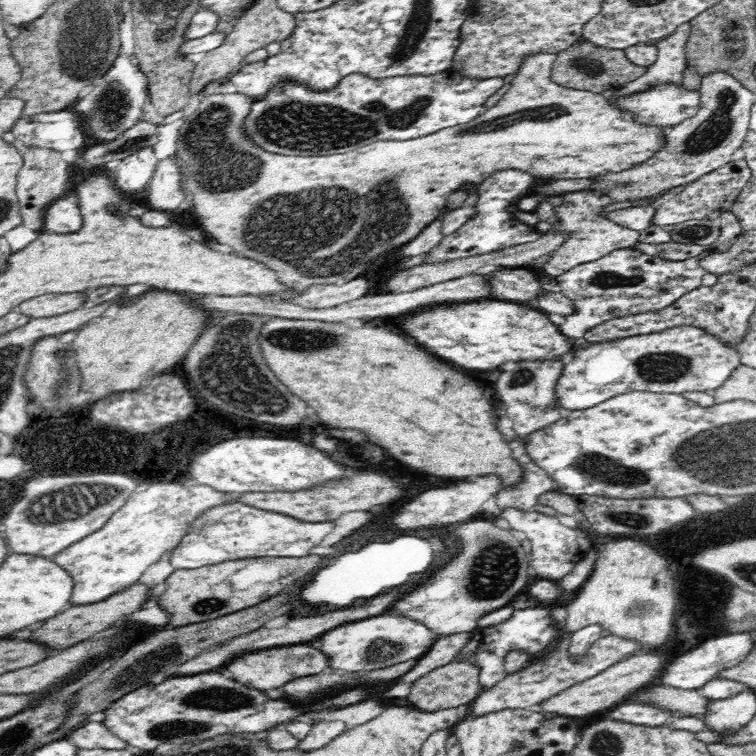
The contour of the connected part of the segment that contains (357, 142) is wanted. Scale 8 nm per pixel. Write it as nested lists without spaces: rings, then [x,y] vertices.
[[[452,68],[438,72],[438,74],[432,74],[432,76],[390,76],[390,78],[380,78],[380,80],[372,80],[363,74],[348,74],[342,80],[338,80],[338,86],[336,88],[332,88],[332,90],[320,90],[320,92],[310,90],[307,86],[293,84],[293,82],[282,82],[280,88],[272,88],[266,96],[262,96],[262,98],[253,97],[252,108],[250,108],[248,116],[244,118],[244,135],[248,135],[265,152],[274,152],[274,154],[280,154],[282,156],[316,157],[345,154],[379,140],[412,140],[434,134],[434,132],[448,127],[464,126],[477,116],[483,115],[486,112],[484,103],[499,88],[502,88],[504,83],[504,79],[500,77],[484,78],[484,80],[468,78],[467,76],[462,76],[457,70],[454,71]]]

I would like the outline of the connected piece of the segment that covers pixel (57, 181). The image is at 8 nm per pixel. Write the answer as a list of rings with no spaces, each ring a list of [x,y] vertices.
[[[28,147],[23,156],[23,166],[19,171],[16,183],[16,194],[19,198],[21,224],[26,228],[34,229],[37,233],[43,231],[44,216],[50,202],[62,198],[66,191],[72,187],[70,182],[70,169],[72,165],[56,150],[42,147]]]

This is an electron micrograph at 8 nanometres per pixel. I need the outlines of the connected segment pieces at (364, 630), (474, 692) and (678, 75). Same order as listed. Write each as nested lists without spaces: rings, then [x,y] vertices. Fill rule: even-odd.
[[[386,614],[338,626],[322,634],[316,644],[322,652],[326,652],[326,656],[330,658],[330,666],[334,670],[340,668],[346,672],[364,672],[364,670],[368,672],[408,660],[420,660],[433,648],[439,638],[438,634],[424,624],[418,624],[404,615]]]
[[[454,662],[432,670],[412,684],[406,703],[426,712],[471,705],[482,692],[478,670],[479,667],[470,662]]]
[[[680,24],[673,33],[660,40],[655,45],[659,50],[656,62],[647,67],[646,72],[636,80],[623,84],[615,90],[615,96],[634,94],[640,90],[648,90],[658,84],[682,84],[684,67],[687,64],[687,42],[691,33],[691,24]]]

